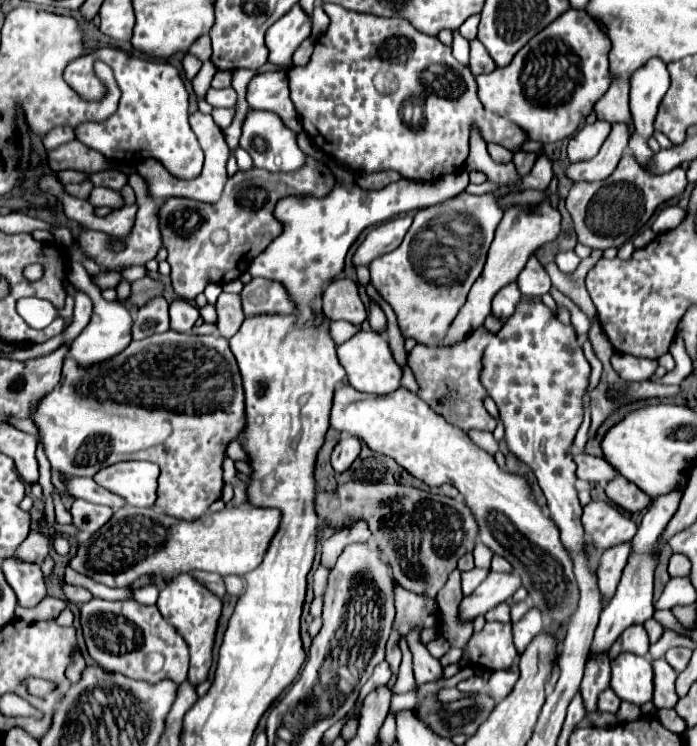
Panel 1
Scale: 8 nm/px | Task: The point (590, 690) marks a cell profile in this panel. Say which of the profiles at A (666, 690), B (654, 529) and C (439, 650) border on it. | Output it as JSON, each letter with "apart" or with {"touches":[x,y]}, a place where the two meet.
{"A":"apart","B":{"touches":[599,655]},"C":"apart"}

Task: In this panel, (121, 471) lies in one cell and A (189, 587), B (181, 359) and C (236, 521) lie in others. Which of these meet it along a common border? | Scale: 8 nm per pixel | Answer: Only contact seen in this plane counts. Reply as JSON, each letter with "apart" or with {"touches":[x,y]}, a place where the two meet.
{"A":"apart","B":{"touches":[138,459]},"C":{"touches":[139,507]}}

